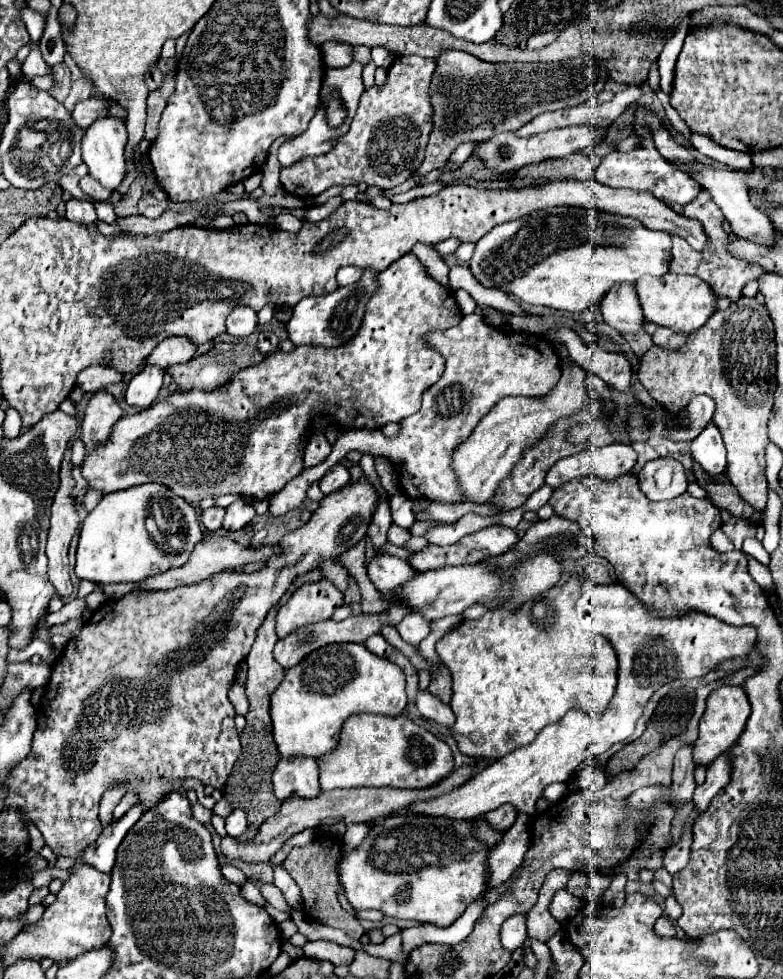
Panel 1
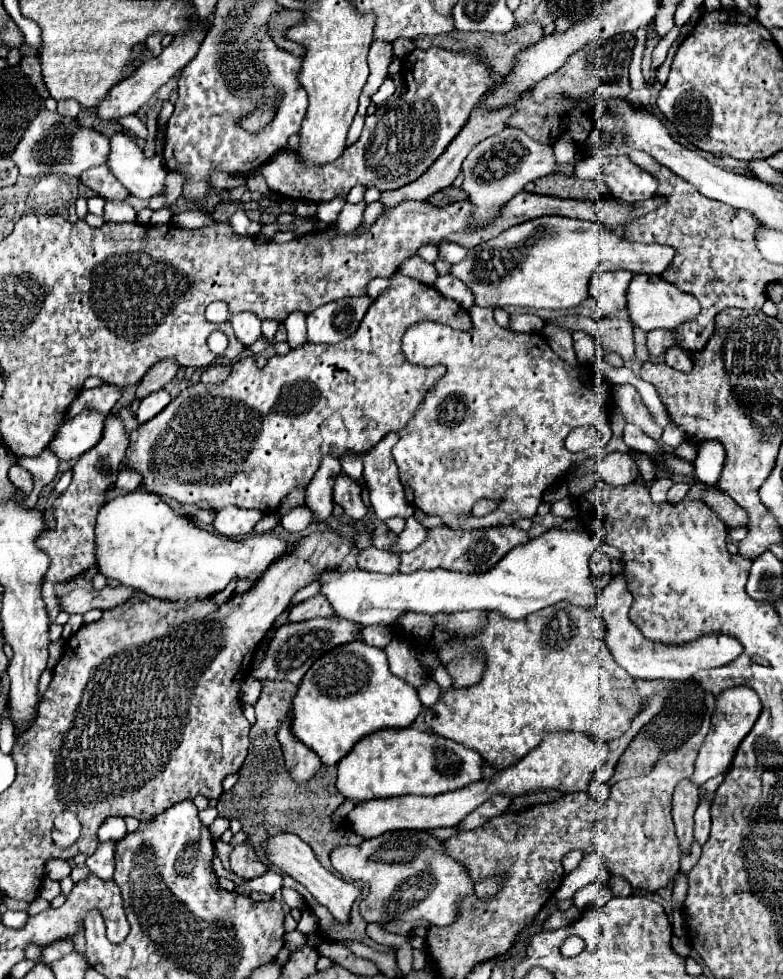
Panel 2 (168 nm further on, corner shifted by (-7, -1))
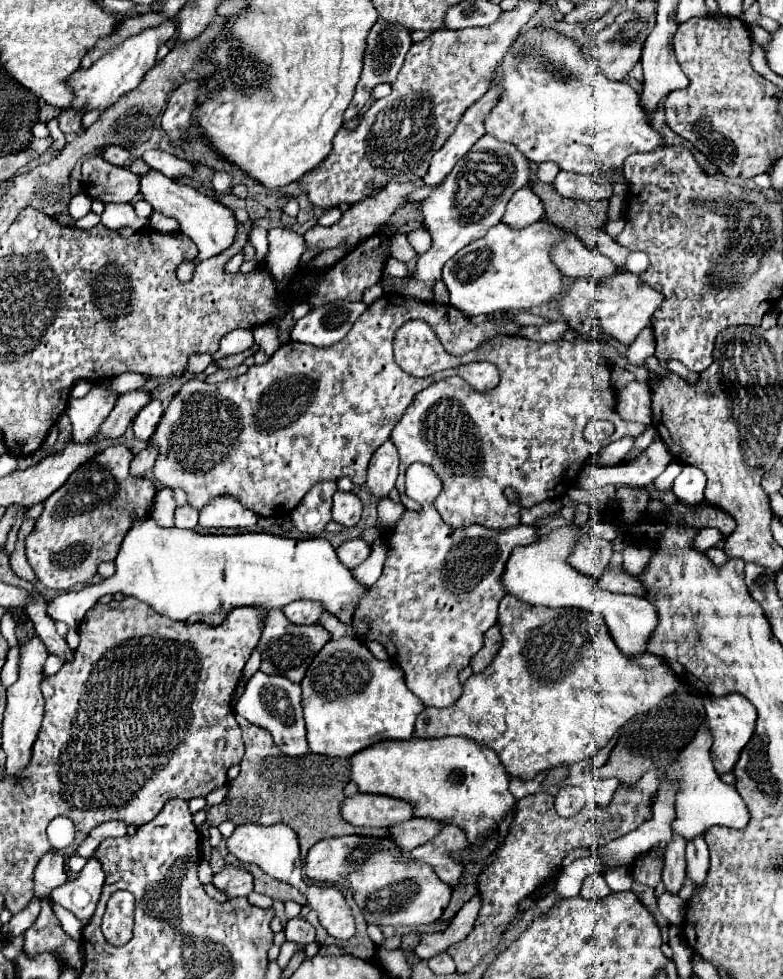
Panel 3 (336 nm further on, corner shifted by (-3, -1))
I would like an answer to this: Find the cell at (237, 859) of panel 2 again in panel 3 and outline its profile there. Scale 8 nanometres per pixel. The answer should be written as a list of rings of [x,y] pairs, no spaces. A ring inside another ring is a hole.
[[[225,866],[219,874],[213,876],[213,884],[219,890],[227,892],[229,898],[247,896],[249,892],[253,892],[253,874],[239,866]]]

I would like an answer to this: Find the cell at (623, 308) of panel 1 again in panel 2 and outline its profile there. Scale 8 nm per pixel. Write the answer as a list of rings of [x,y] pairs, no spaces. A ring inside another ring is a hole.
[[[627,270],[597,272],[591,276],[589,295],[596,300],[597,312],[603,317],[613,310],[623,310],[627,304],[627,286],[633,274]]]

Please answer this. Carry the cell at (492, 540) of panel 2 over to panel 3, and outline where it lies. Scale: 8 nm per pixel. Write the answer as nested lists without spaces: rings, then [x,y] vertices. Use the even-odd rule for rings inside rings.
[[[433,498],[423,500],[421,506],[423,508],[419,512],[405,510],[401,522],[391,532],[387,532],[387,542],[391,548],[389,558],[383,566],[381,578],[373,584],[375,592],[379,592],[379,600],[367,600],[367,604],[359,604],[359,612],[353,616],[353,624],[359,640],[377,640],[387,648],[389,656],[397,660],[405,672],[407,688],[425,706],[443,708],[455,704],[459,698],[461,684],[457,680],[457,672],[469,664],[471,656],[483,644],[483,632],[487,632],[487,628],[491,628],[497,620],[497,606],[505,596],[503,586],[499,586],[499,578],[511,550],[515,546],[535,542],[539,534],[535,526],[525,524],[507,530],[491,530],[477,524],[453,530],[439,518],[433,506]]]

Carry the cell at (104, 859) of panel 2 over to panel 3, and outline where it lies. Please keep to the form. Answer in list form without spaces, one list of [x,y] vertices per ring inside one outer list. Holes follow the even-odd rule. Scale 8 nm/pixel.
[[[91,856],[85,868],[77,874],[75,882],[55,888],[51,892],[51,900],[71,910],[83,924],[87,924],[99,902],[103,882],[105,882],[105,872],[101,868],[101,862],[95,856]]]

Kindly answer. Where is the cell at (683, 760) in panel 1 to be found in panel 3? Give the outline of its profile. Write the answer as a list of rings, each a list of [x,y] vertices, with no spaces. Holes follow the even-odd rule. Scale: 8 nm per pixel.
[[[673,832],[671,842],[667,842],[665,850],[665,868],[663,868],[663,884],[667,892],[679,892],[685,880],[685,838]]]

